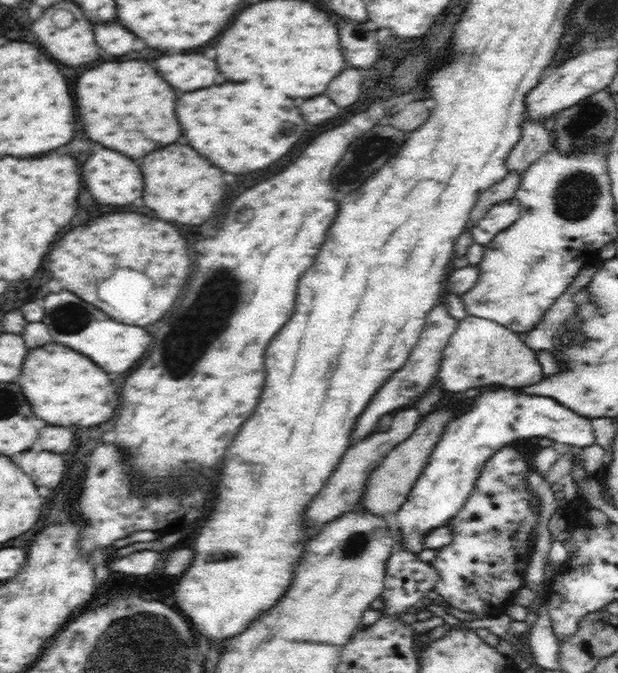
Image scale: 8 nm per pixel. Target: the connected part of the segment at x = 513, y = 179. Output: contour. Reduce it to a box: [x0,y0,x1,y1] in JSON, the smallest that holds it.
[466,171,521,229]

